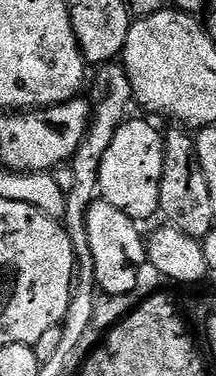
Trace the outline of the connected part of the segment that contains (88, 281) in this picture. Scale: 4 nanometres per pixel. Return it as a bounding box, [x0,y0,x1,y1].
[60,64,133,343]

